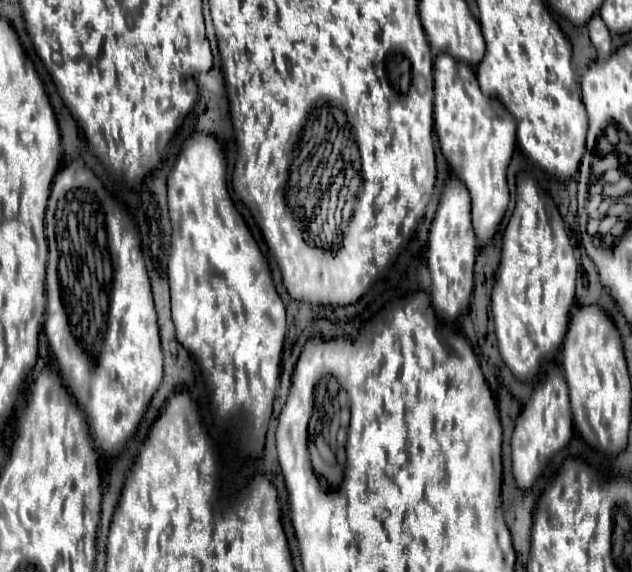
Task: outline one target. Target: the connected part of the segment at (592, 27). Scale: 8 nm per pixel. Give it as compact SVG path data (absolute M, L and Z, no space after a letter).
M594 16L594 20L590 20L590 24L586 24L588 32L590 32L590 40L598 52L598 58L606 58L612 52L612 38L610 38L610 30L606 28L604 20L600 16Z

